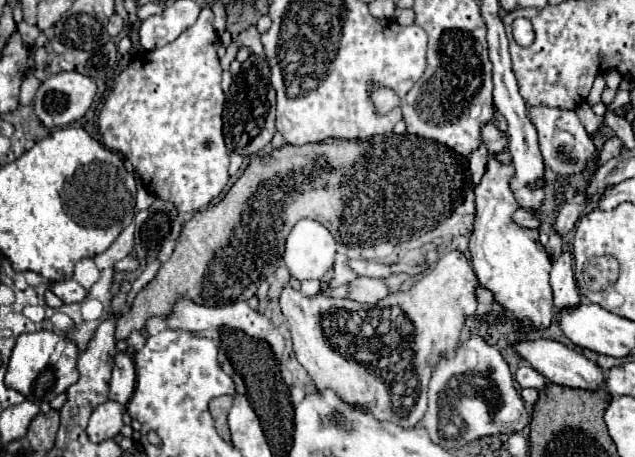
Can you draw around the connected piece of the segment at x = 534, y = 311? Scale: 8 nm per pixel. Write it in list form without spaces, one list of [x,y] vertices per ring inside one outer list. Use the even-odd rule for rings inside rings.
[[[493,124],[481,128],[483,142],[489,148],[489,164],[481,184],[475,188],[475,228],[469,240],[471,264],[479,286],[493,294],[493,300],[505,310],[505,316],[517,326],[517,330],[545,330],[555,318],[553,296],[549,290],[549,270],[551,262],[545,248],[539,244],[537,230],[521,228],[511,220],[511,214],[519,208],[513,192],[509,190],[509,178],[513,176],[513,166],[503,166],[495,160],[495,154],[503,152],[507,138]]]

